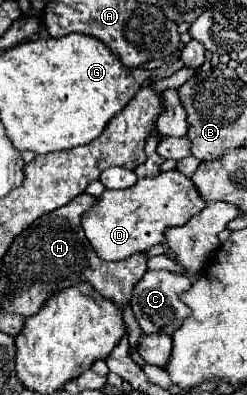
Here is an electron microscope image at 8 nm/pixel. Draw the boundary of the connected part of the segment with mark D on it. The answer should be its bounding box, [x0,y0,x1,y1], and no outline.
[82,169,204,261]

